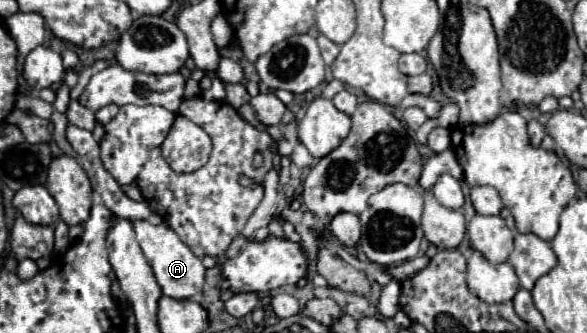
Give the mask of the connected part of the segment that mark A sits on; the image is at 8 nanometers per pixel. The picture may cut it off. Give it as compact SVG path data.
M140 220L140 222L134 222L134 230L136 230L136 238L140 242L140 248L144 250L144 256L148 260L148 264L152 266L156 282L160 284L164 296L170 296L176 300L186 300L200 292L200 288L204 284L206 268L204 268L202 260L196 258L192 254L192 250L176 236L176 232L172 232L172 228L168 228L168 224L154 226L148 220Z

